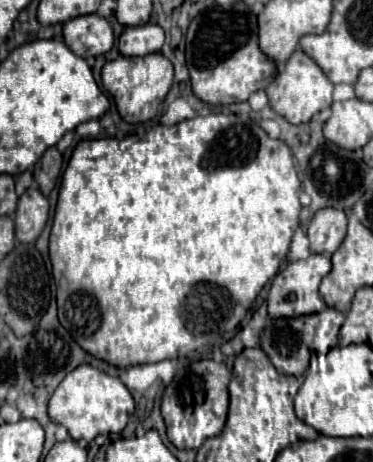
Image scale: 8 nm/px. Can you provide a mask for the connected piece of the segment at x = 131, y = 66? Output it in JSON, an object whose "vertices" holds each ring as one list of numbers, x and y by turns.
{"vertices":[[150,53,144,57,118,57,102,67,102,85,114,97,118,113,128,123,144,123,156,117,172,83,174,67,162,53]]}

